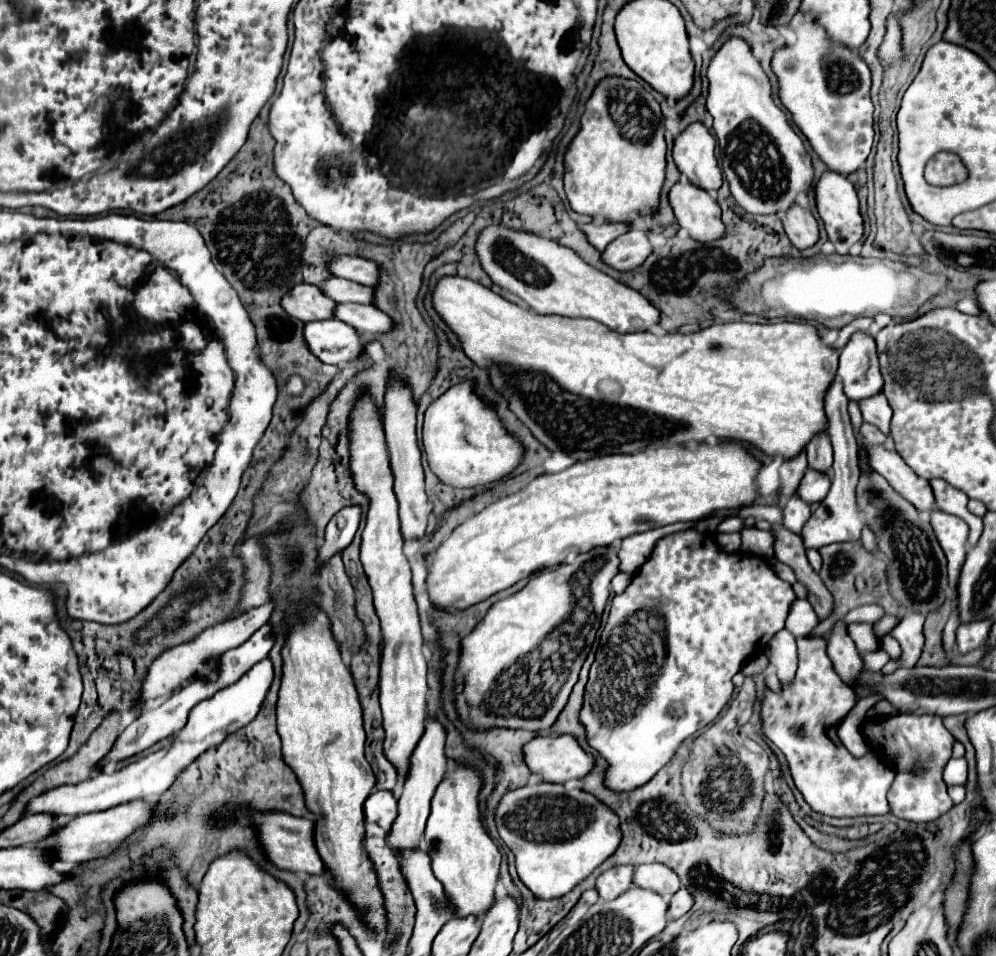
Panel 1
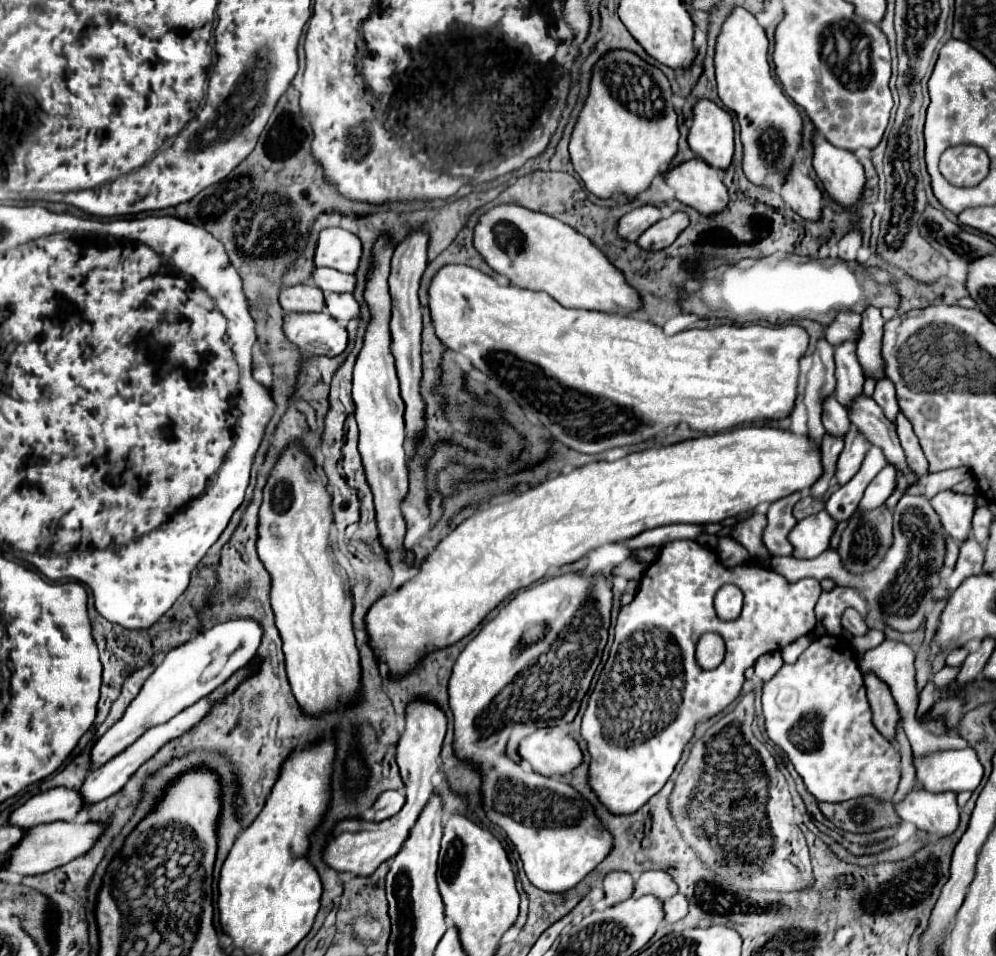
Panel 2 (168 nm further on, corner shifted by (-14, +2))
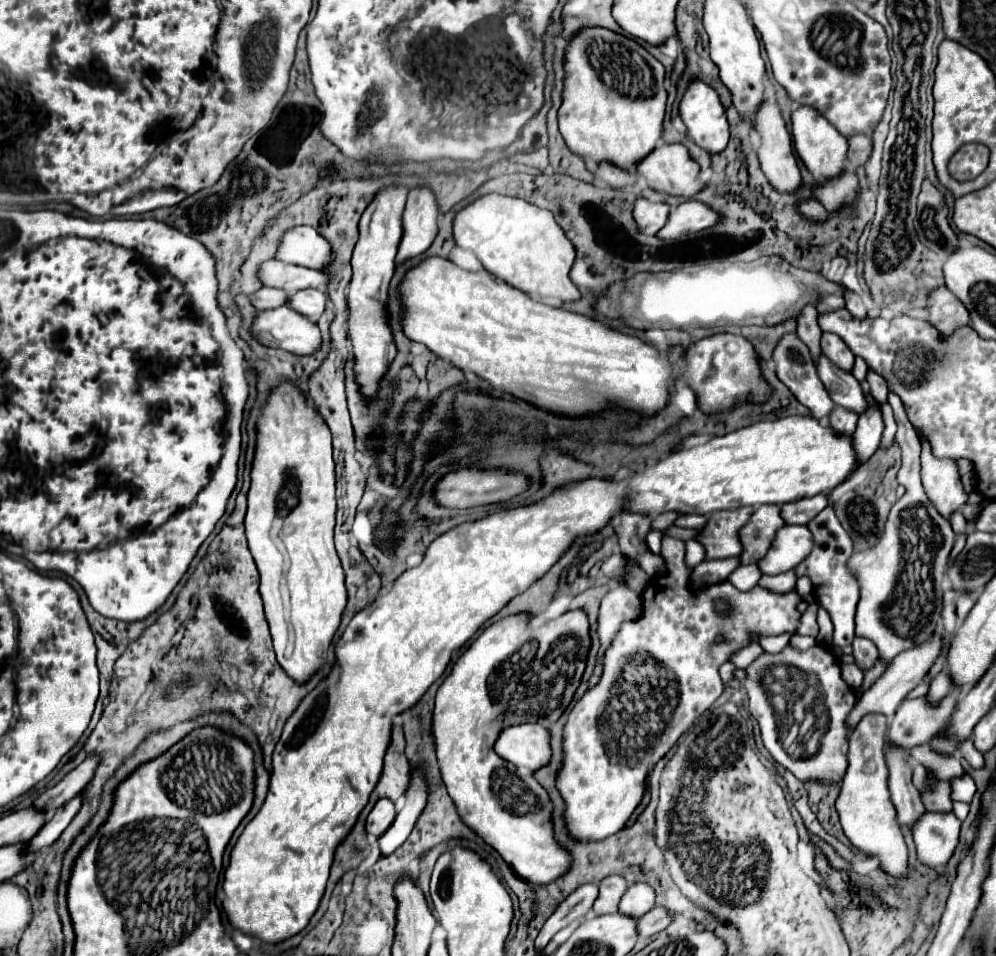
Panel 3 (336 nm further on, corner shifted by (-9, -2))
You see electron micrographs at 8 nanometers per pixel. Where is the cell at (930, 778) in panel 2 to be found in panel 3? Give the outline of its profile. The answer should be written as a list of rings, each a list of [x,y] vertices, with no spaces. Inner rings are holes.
[[[969,775],[961,777],[961,779],[953,779],[953,793],[951,793],[951,799],[953,801],[963,801],[963,803],[971,803],[973,799],[973,793],[975,793],[975,783]]]

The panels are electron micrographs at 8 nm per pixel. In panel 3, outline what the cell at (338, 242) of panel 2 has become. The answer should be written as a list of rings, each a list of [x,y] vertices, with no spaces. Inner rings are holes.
[[[309,227],[287,229],[275,251],[275,259],[279,261],[313,269],[325,267],[329,263],[329,257],[329,243]]]

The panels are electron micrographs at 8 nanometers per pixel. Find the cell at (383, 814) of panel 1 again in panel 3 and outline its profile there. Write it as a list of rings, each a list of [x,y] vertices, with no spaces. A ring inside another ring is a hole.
[[[381,799],[381,801],[375,803],[373,811],[369,813],[365,831],[371,833],[371,835],[375,835],[375,837],[381,837],[389,829],[389,825],[393,823],[393,819],[395,819],[395,807],[393,807],[393,803],[389,799]]]

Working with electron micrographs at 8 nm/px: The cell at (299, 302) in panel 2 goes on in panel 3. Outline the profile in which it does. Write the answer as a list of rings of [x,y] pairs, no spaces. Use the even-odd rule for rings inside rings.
[[[261,287],[259,291],[255,291],[249,301],[257,311],[265,311],[265,309],[275,309],[285,305],[287,293],[281,293],[281,289],[273,289],[273,287]]]

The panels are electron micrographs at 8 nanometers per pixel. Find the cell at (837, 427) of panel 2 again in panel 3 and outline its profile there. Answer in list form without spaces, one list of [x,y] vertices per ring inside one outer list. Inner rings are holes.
[[[785,333],[779,341],[777,347],[773,349],[773,361],[775,361],[775,371],[777,377],[789,387],[789,391],[797,397],[799,403],[803,403],[805,407],[811,409],[811,415],[817,419],[827,419],[827,415],[831,413],[831,409],[835,407],[831,397],[825,393],[825,387],[821,385],[821,379],[817,377],[817,369],[815,369],[815,361],[811,359],[811,353],[807,349],[807,345],[797,337],[797,333]]]

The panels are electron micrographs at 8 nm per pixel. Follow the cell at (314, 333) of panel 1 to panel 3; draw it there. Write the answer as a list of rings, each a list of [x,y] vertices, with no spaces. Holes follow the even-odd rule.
[[[289,307],[257,311],[251,335],[265,347],[285,349],[297,355],[309,355],[319,349],[319,327]]]

